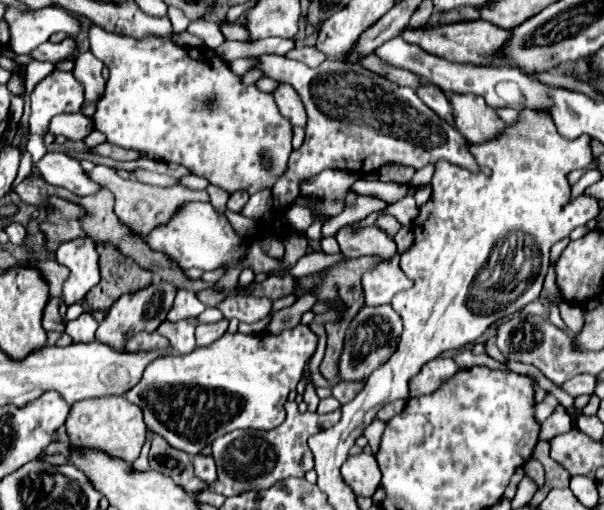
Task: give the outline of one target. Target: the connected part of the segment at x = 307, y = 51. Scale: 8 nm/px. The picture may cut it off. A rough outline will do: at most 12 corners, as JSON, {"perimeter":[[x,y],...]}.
{"perimeter":[[296,47],[288,53],[308,67],[318,67],[322,57],[314,47]]}

